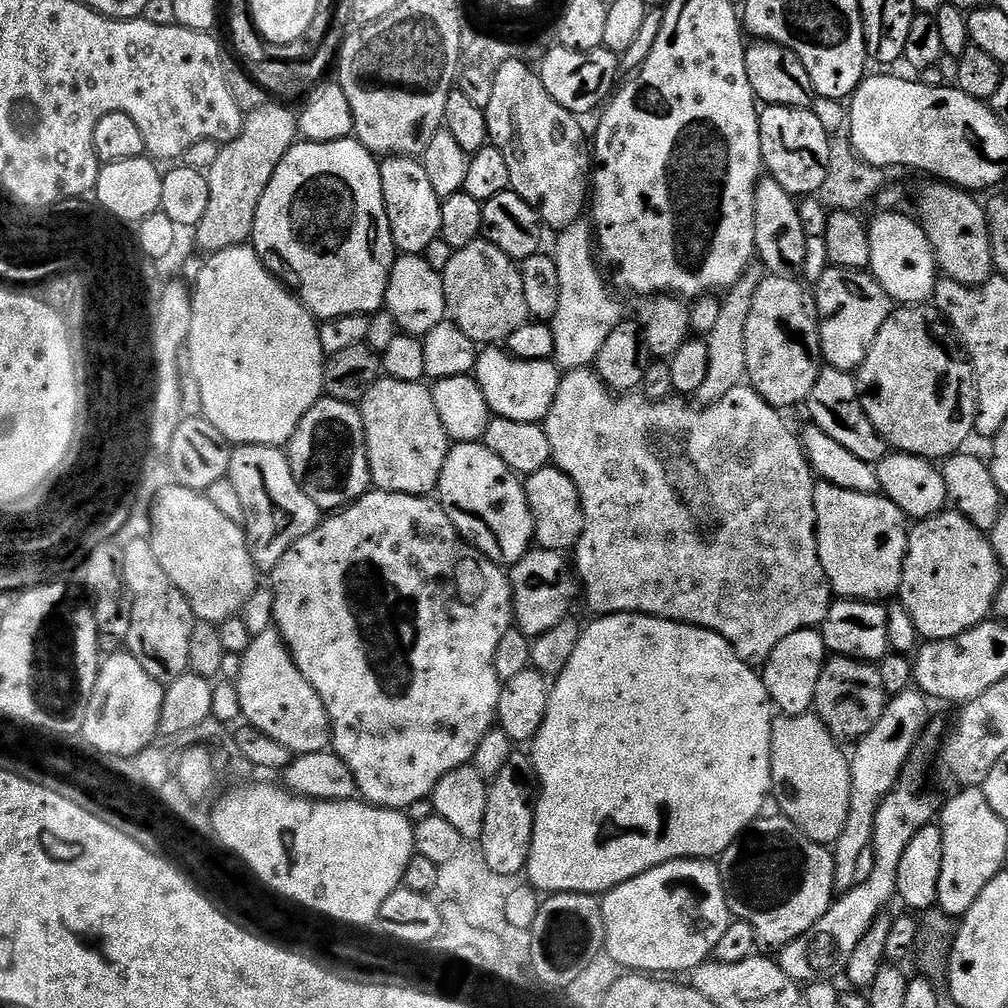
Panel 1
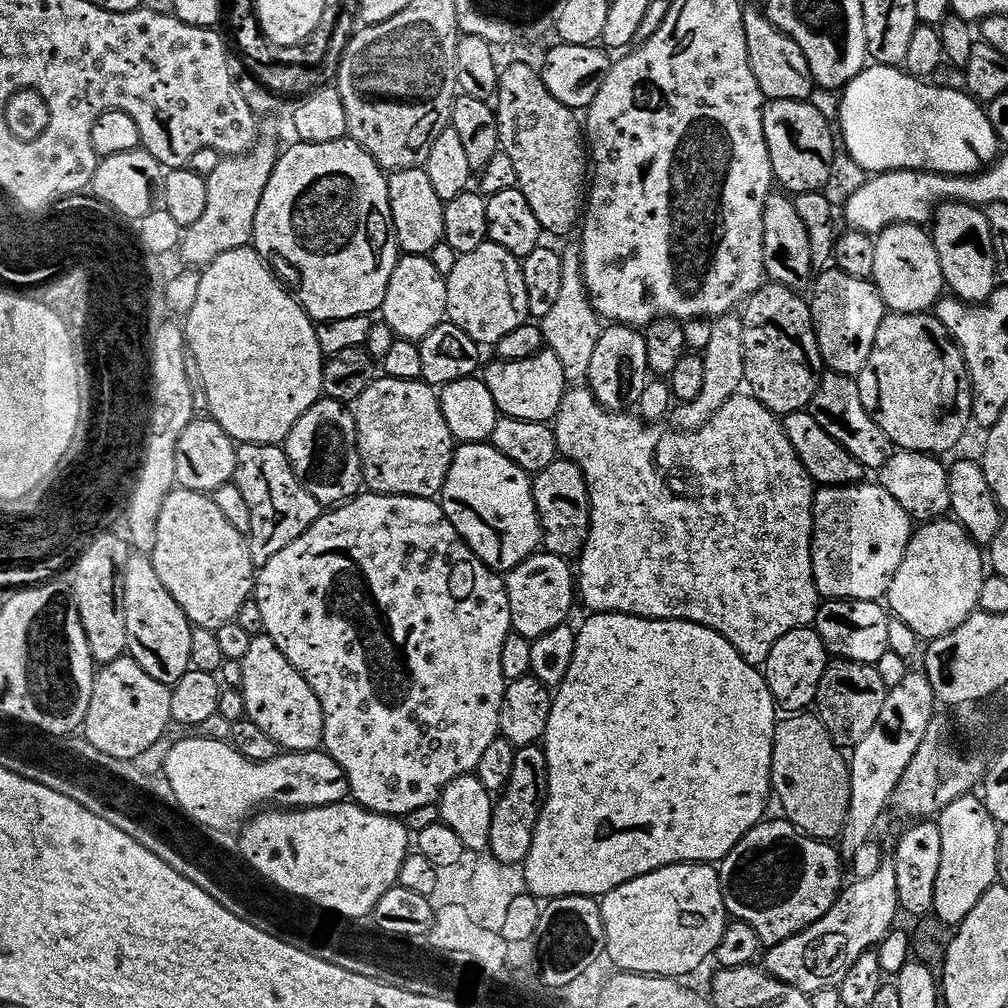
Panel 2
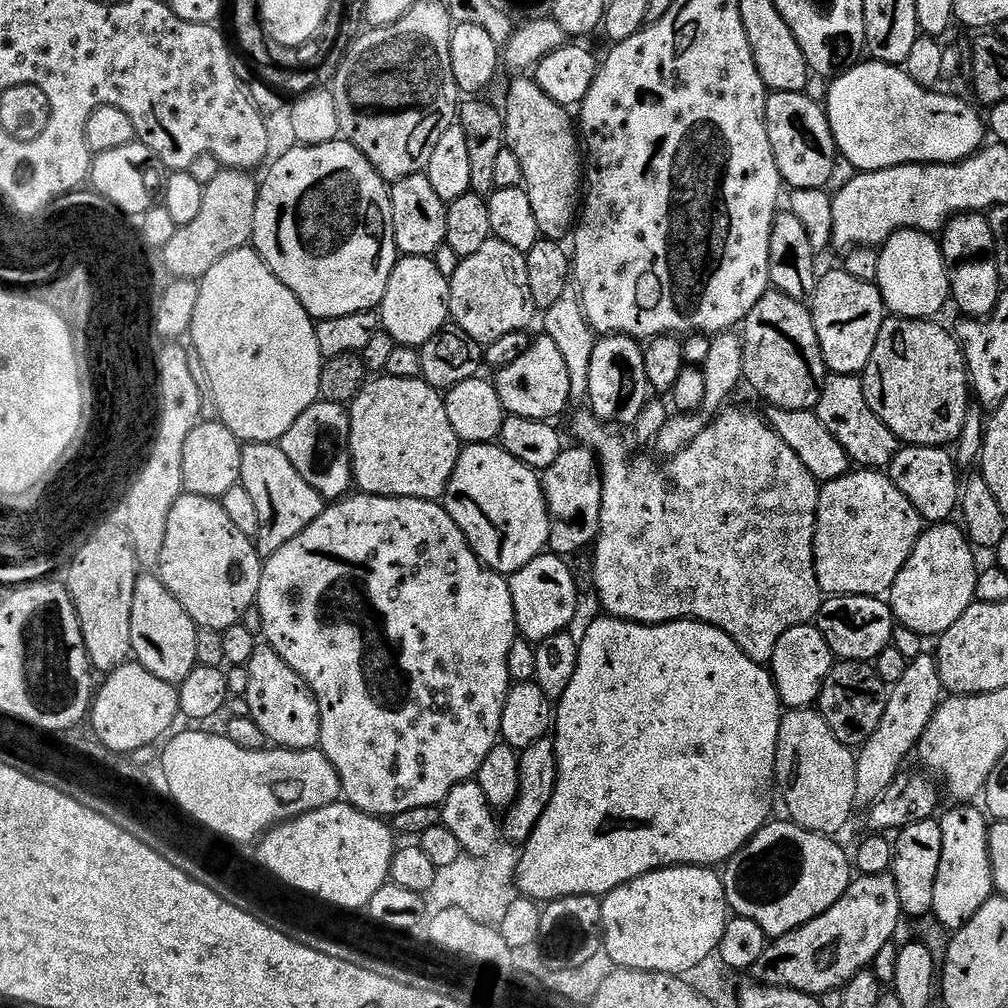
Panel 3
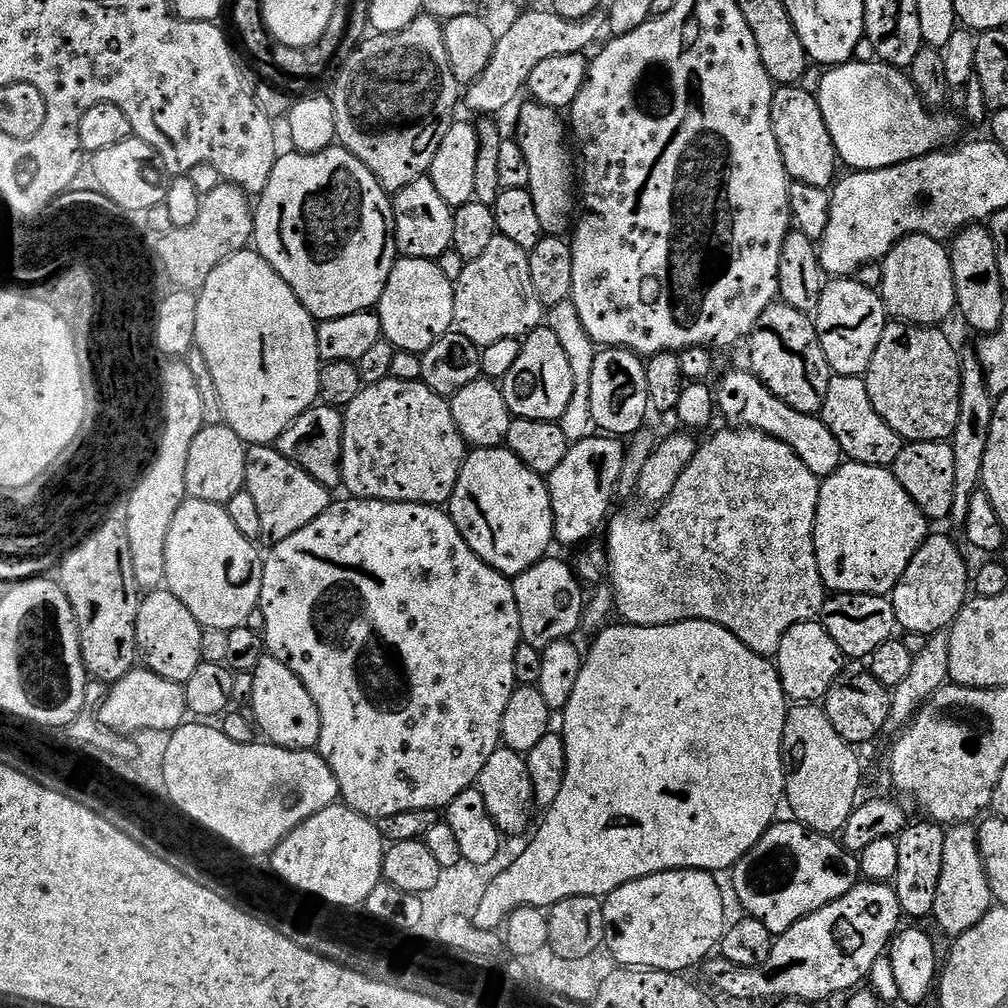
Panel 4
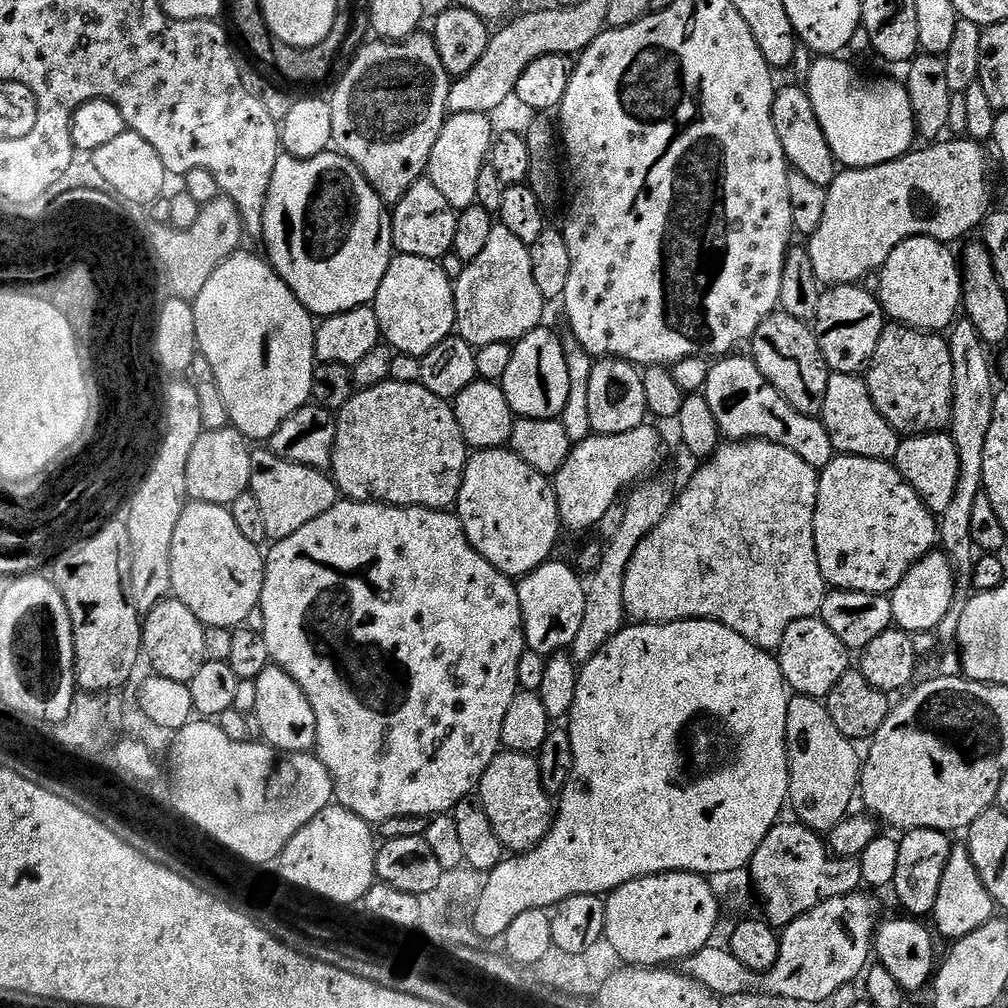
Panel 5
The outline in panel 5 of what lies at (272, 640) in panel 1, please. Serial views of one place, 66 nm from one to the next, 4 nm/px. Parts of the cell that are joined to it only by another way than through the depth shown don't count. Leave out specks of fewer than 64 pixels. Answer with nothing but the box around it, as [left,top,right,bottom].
[254,666,316,753]

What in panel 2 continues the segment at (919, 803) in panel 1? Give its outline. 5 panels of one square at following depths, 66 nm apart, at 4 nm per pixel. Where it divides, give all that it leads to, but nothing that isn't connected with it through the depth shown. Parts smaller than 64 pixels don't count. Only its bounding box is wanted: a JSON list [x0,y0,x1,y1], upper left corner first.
[763,862,901,994]

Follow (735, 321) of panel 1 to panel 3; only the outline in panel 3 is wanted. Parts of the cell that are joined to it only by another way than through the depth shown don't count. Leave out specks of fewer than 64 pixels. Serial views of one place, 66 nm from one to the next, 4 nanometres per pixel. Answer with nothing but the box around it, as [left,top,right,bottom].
[654,330,744,458]

